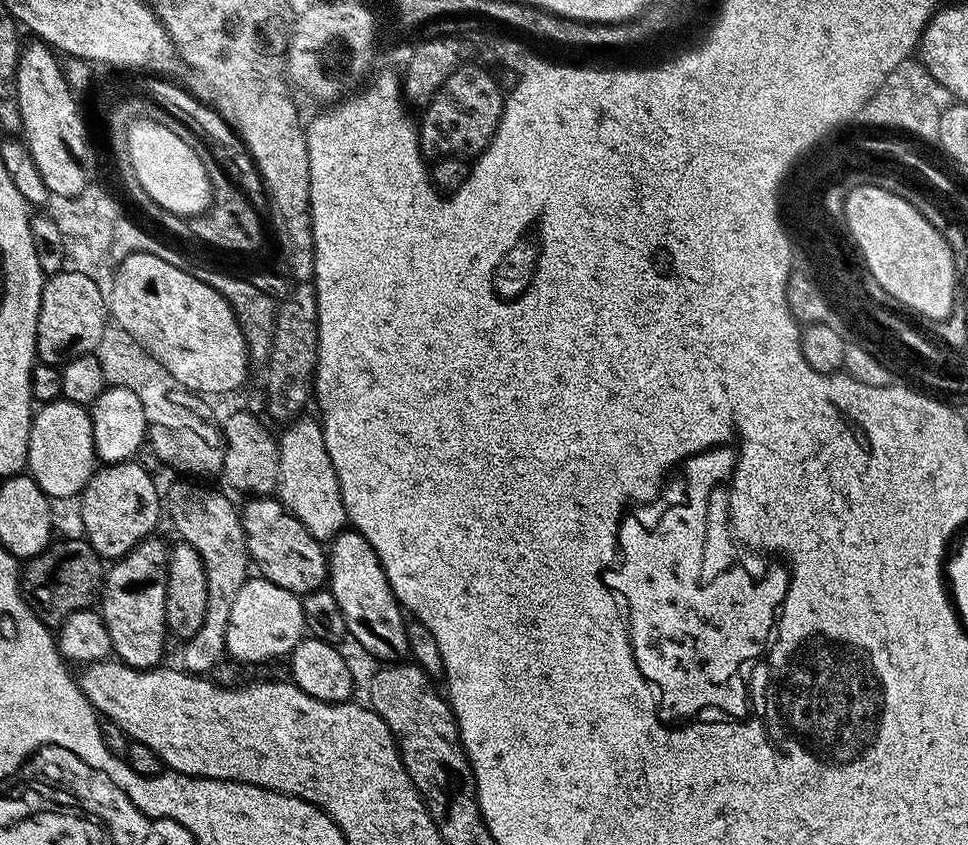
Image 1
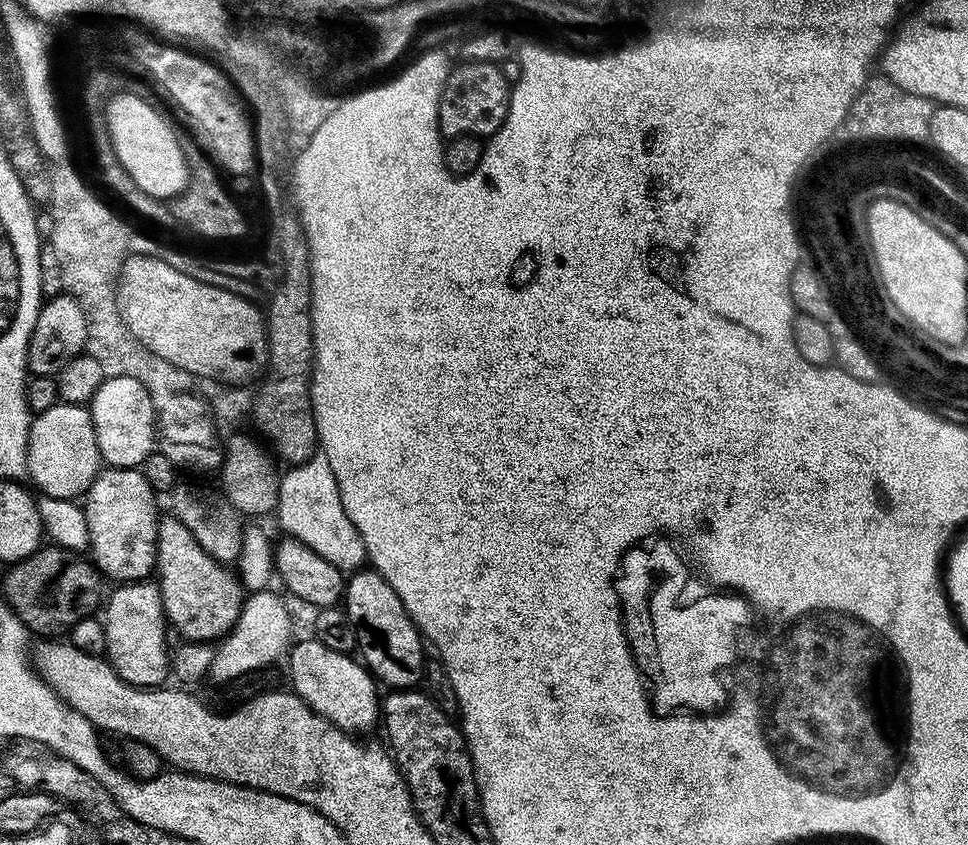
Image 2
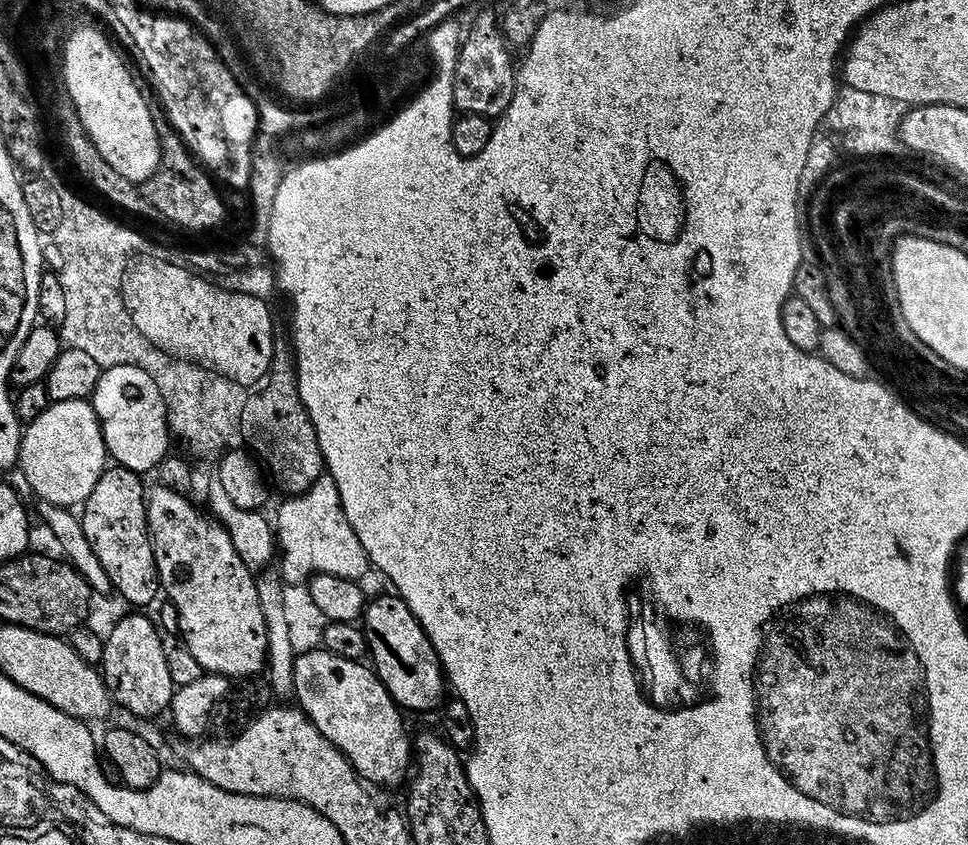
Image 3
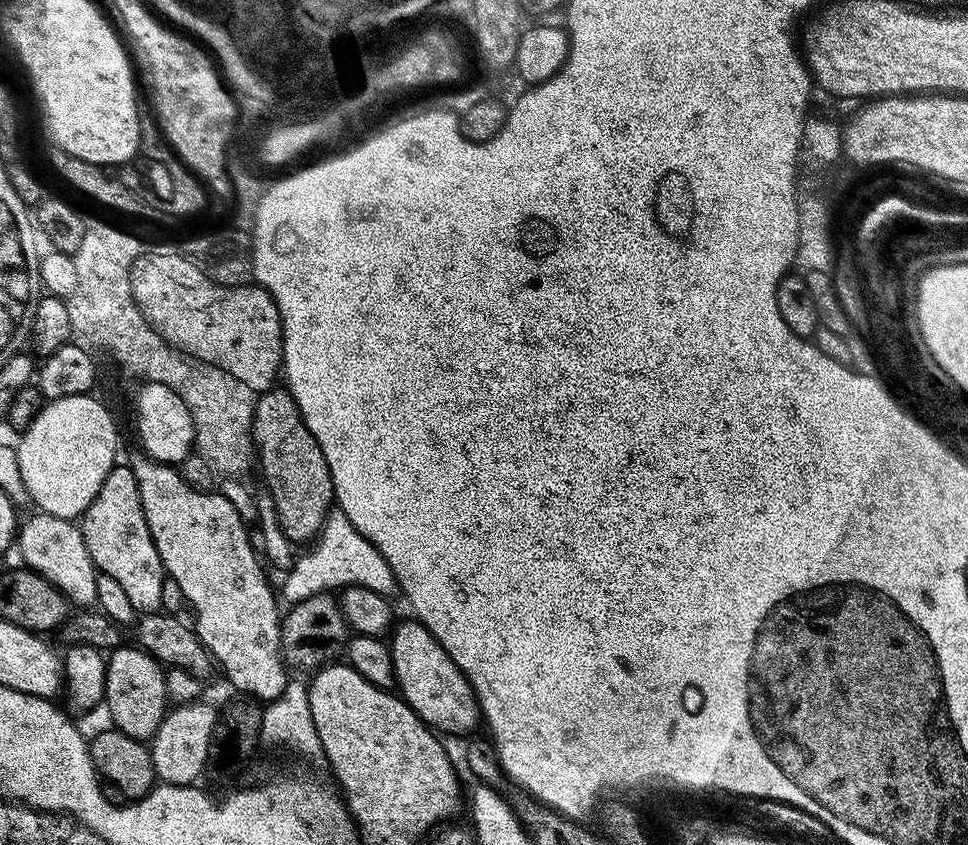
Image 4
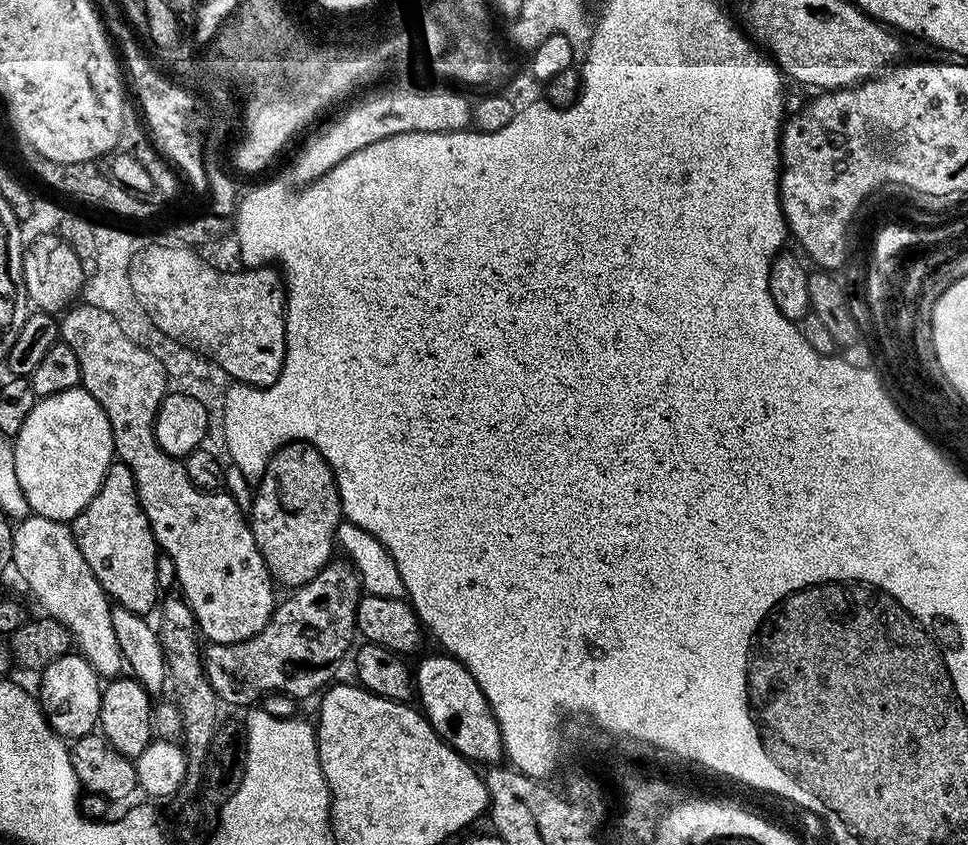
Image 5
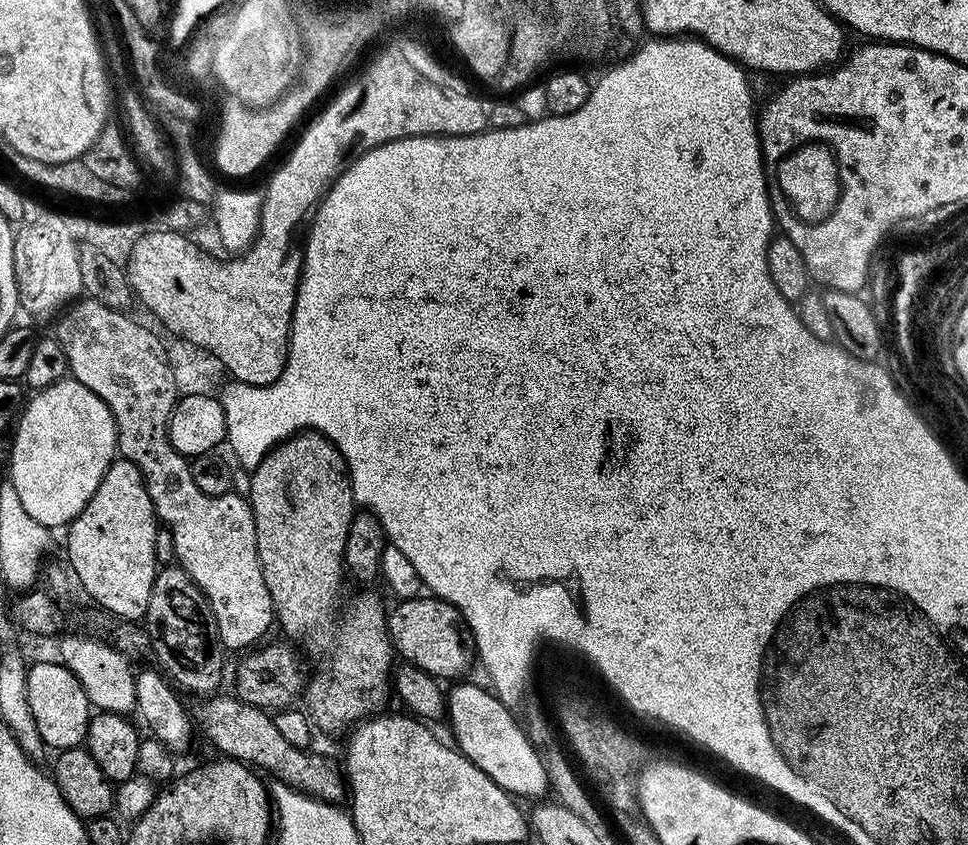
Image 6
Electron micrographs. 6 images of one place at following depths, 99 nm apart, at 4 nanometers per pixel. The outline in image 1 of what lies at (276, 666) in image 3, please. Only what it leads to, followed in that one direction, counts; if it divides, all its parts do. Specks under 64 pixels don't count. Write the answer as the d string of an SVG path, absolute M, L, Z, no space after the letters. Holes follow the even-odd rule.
M299 417L289 423L283 436L281 434L279 437L278 498L287 511L306 526L311 536L326 542L345 529L347 516L337 472L326 451L324 430L317 419L306 417Z

